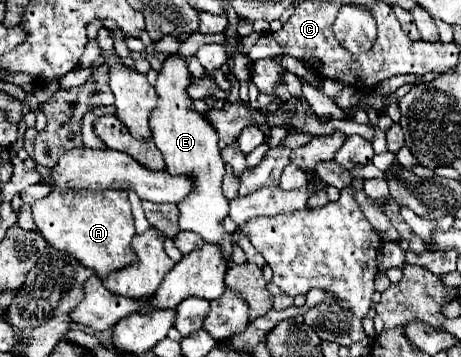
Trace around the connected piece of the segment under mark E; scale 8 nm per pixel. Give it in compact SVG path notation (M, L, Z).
M169 54L155 82L159 102L157 102L157 108L149 116L151 136L153 136L155 146L161 150L165 158L165 170L169 174L173 176L191 174L193 176L193 192L177 204L181 212L179 214L181 230L193 230L205 242L221 244L225 256L231 258L229 234L221 226L221 220L229 212L227 198L221 192L225 162L221 160L221 154L219 154L217 130L213 128L213 124L209 124L209 120L205 120L205 114L191 108L193 98L187 94L189 86L191 86L191 72L187 68L187 58L183 54Z

